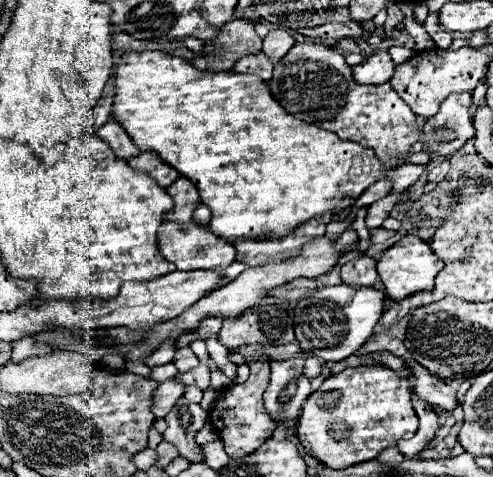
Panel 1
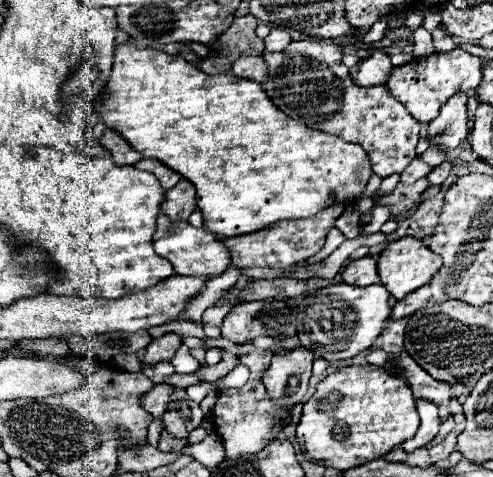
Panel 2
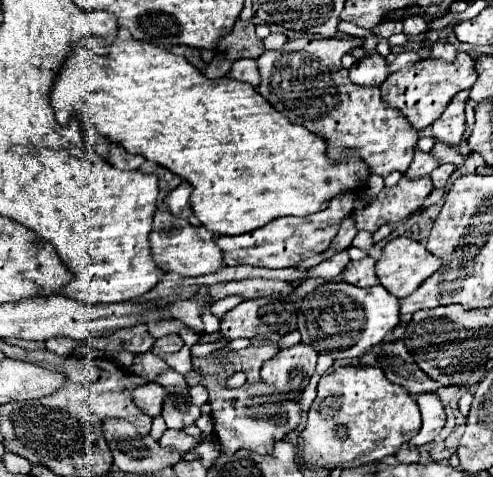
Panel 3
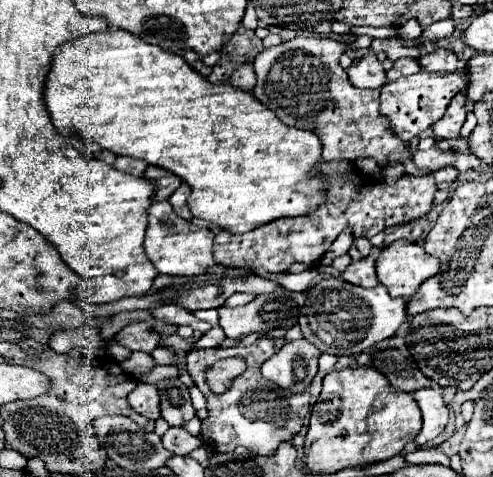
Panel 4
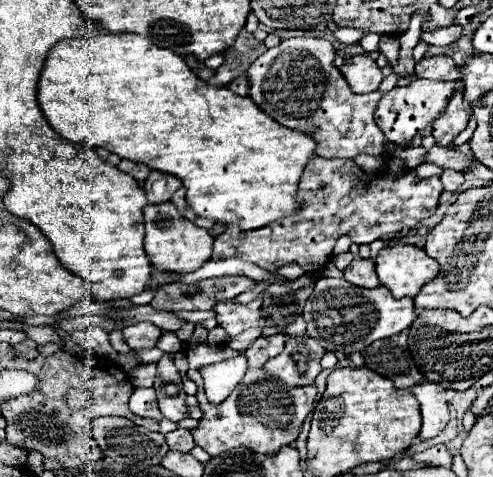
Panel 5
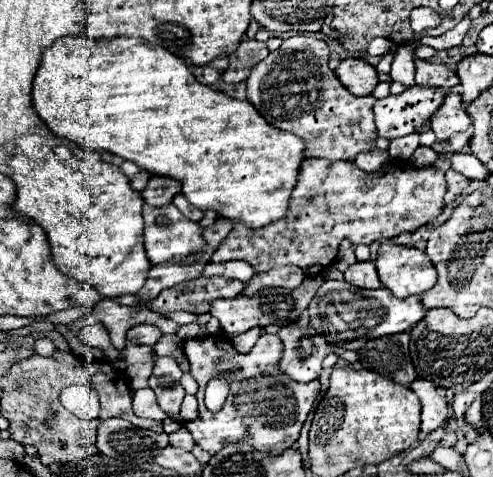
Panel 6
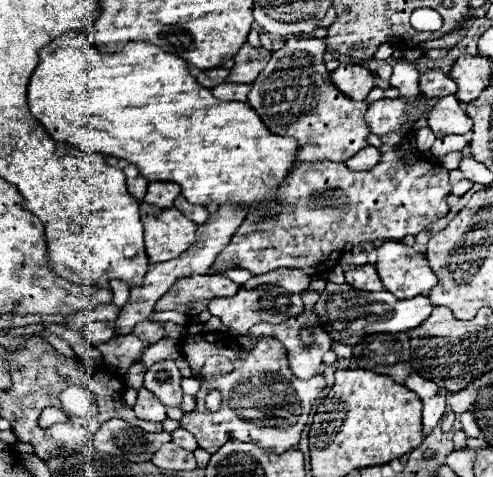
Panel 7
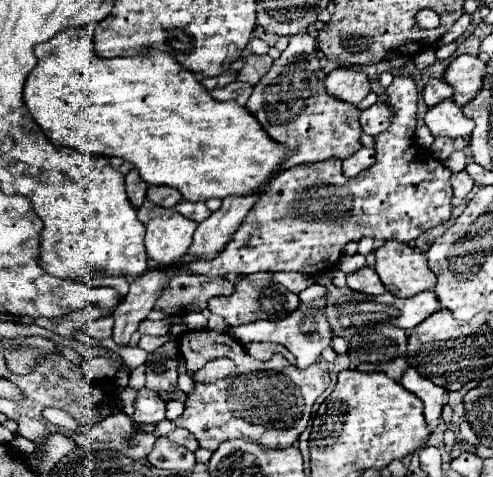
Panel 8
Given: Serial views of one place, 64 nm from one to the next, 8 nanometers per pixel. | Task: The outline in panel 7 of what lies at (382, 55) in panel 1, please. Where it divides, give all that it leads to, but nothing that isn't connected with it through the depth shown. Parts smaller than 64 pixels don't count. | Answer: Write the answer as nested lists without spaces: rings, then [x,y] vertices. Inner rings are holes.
[[[352,62],[340,64],[330,76],[346,96],[352,96],[352,100],[364,100],[376,82],[376,76],[368,68]]]

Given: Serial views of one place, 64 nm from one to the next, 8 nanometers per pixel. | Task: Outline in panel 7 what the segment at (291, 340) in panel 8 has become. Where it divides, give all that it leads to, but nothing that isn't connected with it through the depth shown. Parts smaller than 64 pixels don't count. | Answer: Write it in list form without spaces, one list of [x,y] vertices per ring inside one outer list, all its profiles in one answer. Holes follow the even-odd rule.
[[[306,310],[300,316],[290,318],[284,324],[258,324],[256,328],[252,328],[245,335],[256,339],[265,337],[278,338],[286,346],[286,350],[288,350],[290,370],[300,380],[310,380],[312,376],[316,376],[320,372],[320,366],[322,366],[322,356],[332,348],[332,340],[328,338],[328,334],[324,334],[324,330],[320,328],[320,324],[316,324],[316,314],[314,312],[306,312]]]

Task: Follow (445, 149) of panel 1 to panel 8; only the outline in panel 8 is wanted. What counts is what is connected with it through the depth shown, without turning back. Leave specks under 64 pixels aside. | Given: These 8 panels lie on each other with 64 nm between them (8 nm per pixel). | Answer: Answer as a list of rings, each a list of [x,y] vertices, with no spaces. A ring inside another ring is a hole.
[[[446,98],[440,104],[432,106],[424,118],[426,126],[434,136],[450,136],[450,138],[468,138],[474,130],[474,122],[464,116],[462,108],[452,100]]]

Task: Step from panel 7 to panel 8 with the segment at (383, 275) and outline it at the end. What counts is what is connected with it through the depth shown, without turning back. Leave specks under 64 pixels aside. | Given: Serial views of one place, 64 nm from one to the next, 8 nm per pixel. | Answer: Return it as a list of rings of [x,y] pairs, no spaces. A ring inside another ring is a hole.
[[[398,240],[384,242],[376,252],[376,266],[382,284],[398,298],[412,298],[436,286],[436,274],[428,268],[424,254],[416,254]]]

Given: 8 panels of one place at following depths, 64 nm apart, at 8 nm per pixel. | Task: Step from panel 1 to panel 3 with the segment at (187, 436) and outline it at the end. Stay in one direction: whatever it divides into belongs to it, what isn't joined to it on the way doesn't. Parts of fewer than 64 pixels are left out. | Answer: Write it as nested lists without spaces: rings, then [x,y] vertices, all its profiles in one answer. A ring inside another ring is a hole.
[[[166,388],[162,418],[172,430],[184,430],[200,418],[200,408],[190,402],[188,388]]]

